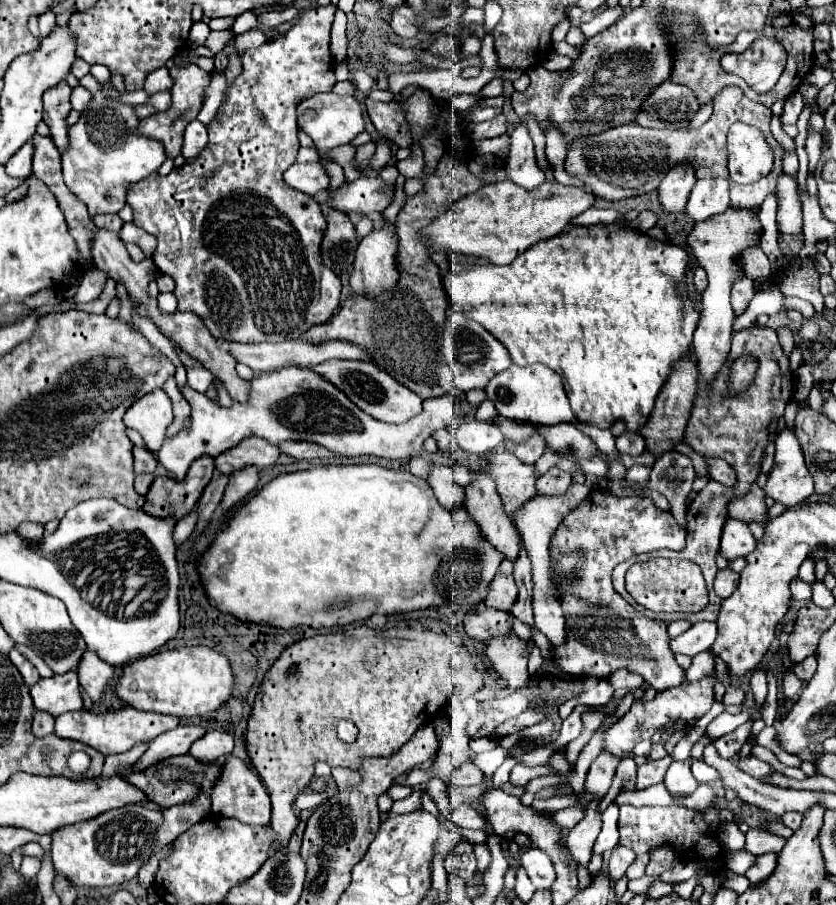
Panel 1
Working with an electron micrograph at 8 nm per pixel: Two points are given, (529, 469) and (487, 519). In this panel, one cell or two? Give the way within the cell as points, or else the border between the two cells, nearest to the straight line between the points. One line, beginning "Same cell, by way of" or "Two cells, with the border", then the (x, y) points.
Two cells, with the border (486, 467), (488, 469), (488, 475), (495, 481), (496, 489), (498, 495), (501, 497), (506, 515), (509, 515), (511, 517)

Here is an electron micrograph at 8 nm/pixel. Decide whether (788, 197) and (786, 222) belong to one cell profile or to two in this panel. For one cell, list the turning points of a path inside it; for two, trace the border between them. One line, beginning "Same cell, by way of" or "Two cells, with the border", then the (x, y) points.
Same cell, by way of (791, 210)

